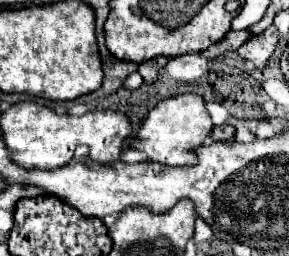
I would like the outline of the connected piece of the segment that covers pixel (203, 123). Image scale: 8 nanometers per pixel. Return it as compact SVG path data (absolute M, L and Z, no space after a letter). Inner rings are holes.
M178 94L166 100L160 100L138 128L138 136L132 138L130 148L148 154L152 162L162 162L168 166L192 166L196 156L192 148L204 144L212 130L210 114L206 112L204 98L198 94Z

